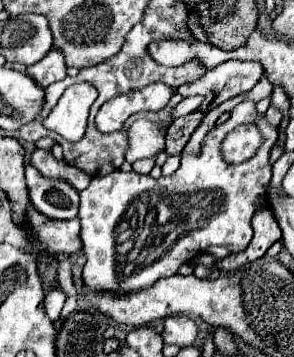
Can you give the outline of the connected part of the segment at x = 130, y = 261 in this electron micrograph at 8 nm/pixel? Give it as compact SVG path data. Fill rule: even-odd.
M242 102L232 112L230 118L218 126L214 126L200 148L200 154L182 152L180 168L172 176L162 176L158 180L138 174L138 172L122 172L116 170L108 176L92 178L90 186L80 192L80 240L86 256L86 264L82 270L82 280L94 290L114 290L114 292L130 292L144 288L146 284L154 284L154 280L162 276L172 276L178 272L180 264L190 262L194 256L206 252L208 246L226 244L232 252L240 252L252 240L252 214L260 200L266 198L268 182L272 178L272 170L268 164L270 148L278 138L278 132L266 124L266 120L256 120L256 102ZM240 124L256 124L262 134L262 146L258 154L242 164L228 164L222 156L222 142L232 126Z

